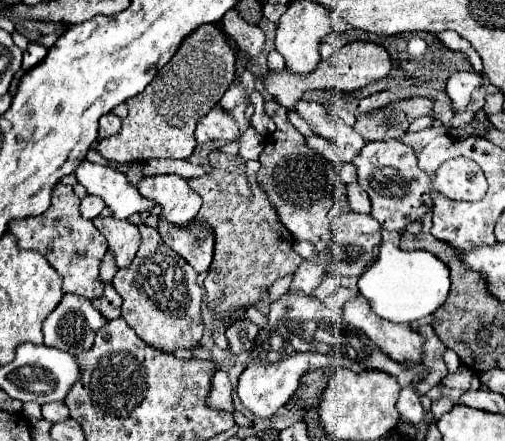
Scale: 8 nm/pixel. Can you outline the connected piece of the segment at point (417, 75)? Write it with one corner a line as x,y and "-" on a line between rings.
348,30
342,34
342,38
346,42
352,40
368,40
368,42
376,42
382,44
390,56
392,56
392,74
388,74
386,78
372,82
370,86
354,92
354,98
362,98
362,96
370,96
374,92
382,92
382,90
394,90
394,88
406,88
406,86
430,86
436,90
446,88
446,80
450,78
450,74
458,72
458,70
472,70
468,58
462,52
454,52
450,48
446,48
434,34
430,32
410,32
410,34
394,34
394,36
378,36
378,34
370,34
370,32
362,32
362,30

